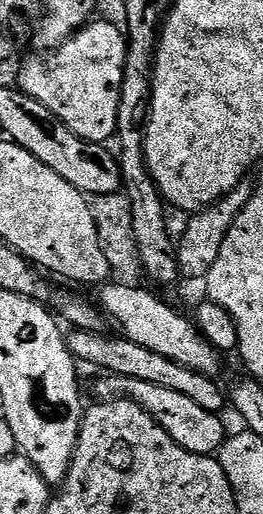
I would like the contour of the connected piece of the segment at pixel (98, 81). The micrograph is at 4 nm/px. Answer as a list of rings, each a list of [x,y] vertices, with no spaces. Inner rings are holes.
[[[91,21],[53,52],[34,52],[18,70],[17,89],[40,100],[76,136],[109,143],[118,132],[120,92],[124,84],[128,39],[121,25]]]

